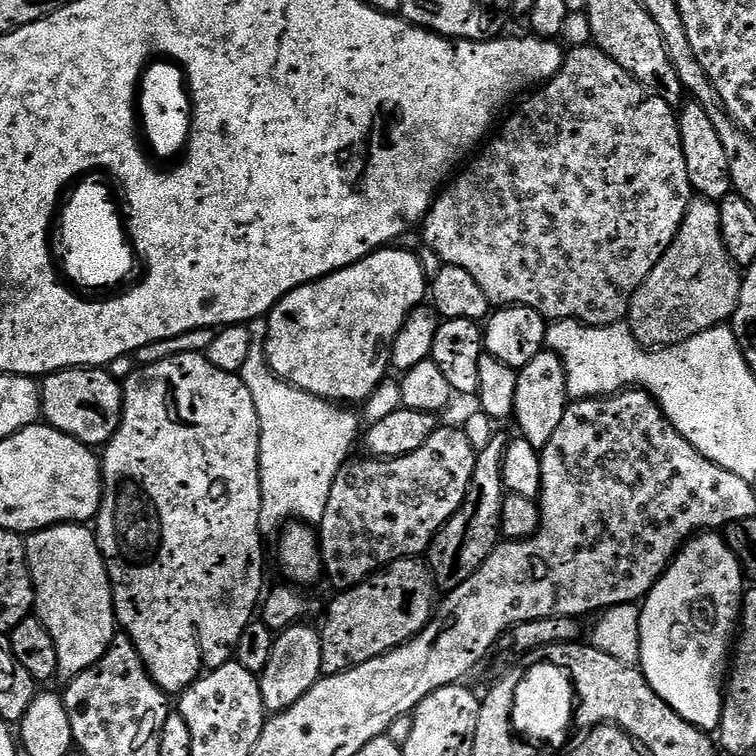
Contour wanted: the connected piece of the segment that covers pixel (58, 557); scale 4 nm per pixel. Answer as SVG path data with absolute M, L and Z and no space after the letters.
M55 524L53 528L43 528L25 539L24 549L28 559L28 569L32 575L32 586L36 590L35 615L50 630L54 638L54 650L58 654L58 673L61 677L73 678L94 666L118 635L116 607L112 604L112 584L104 565L104 556L96 541L96 533L82 524Z

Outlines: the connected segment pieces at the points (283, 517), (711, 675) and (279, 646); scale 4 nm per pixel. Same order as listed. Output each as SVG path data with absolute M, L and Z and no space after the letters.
M267 319L251 321L248 329L250 354L246 358L246 366L242 366L238 375L246 390L250 390L250 398L254 398L254 410L258 410L260 423L260 489L262 490L260 531L264 534L268 532L276 534L289 522L303 522L309 526L319 525L322 514L326 514L326 502L330 502L330 490L334 486L334 478L338 478L342 466L349 463L353 455L352 447L358 444L358 433L362 428L361 417L357 413L355 416L352 413L355 411L339 403L318 398L274 375L267 358L264 357L264 343L268 333Z
M704 530L677 552L660 580L649 590L640 609L640 662L639 669L646 682L686 722L698 726L709 734L720 726L724 709L726 669L730 664L730 653L734 648L734 637L738 632L742 597L746 591L746 577L738 558L730 550L723 535Z
M307 623L293 624L282 633L279 633L272 641L270 650L270 662L266 662L266 670L259 673L258 679L262 698L264 699L264 711L275 714L294 706L306 690L316 685L322 676L322 642L320 633L315 627L307 628Z

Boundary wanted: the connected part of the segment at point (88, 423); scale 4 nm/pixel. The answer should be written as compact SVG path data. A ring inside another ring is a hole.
M103 367L64 368L60 372L51 372L50 375L43 377L40 384L40 410L43 423L62 434L70 434L70 438L78 438L78 442L89 446L107 444L109 438L118 430L124 409L124 390L121 381L115 380L108 372L111 371Z

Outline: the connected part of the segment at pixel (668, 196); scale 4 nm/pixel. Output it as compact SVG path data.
M595 46L572 48L571 51L565 55L558 74L554 74L554 78L543 85L542 91L533 91L529 96L532 97L501 126L500 133L498 133L498 128L495 135L471 157L471 160L473 159L472 165L470 165L468 169L465 167L463 171L437 195L436 199L432 201L432 209L424 216L422 225L422 231L424 231L423 247L434 250L434 254L438 254L438 258L444 264L462 266L462 270L466 270L466 274L474 274L474 282L478 282L478 286L482 286L489 305L511 306L521 304L527 308L534 309L538 314L542 314L544 319L549 322L555 322L557 320L578 320L581 324L619 324L627 317L632 295L638 290L638 286L642 286L642 282L648 277L650 270L654 270L654 266L660 261L662 254L666 254L666 250L674 242L678 230L684 225L684 215L688 213L688 206L694 199L694 193L690 186L690 174L686 174L686 154L682 154L682 138L680 137L680 121L678 119L677 109L673 107L673 105L666 103L662 98L653 96L652 93L649 92L647 88L642 87L629 72L622 70L622 66L618 66L618 62L614 62L614 58L610 58L604 51Z

